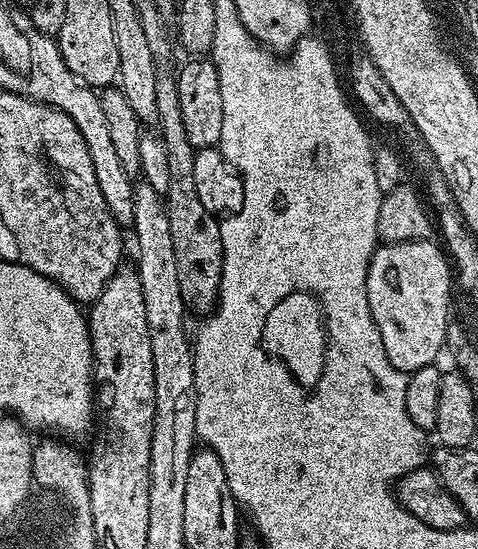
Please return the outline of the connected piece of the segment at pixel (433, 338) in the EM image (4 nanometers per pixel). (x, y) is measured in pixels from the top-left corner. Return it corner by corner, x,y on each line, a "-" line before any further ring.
418,239
376,246
367,270
367,300
377,333
381,333
381,345
385,345
385,357
389,357
393,369
404,373
425,369
436,362
439,354
444,354
447,322
453,304
453,267
438,242

